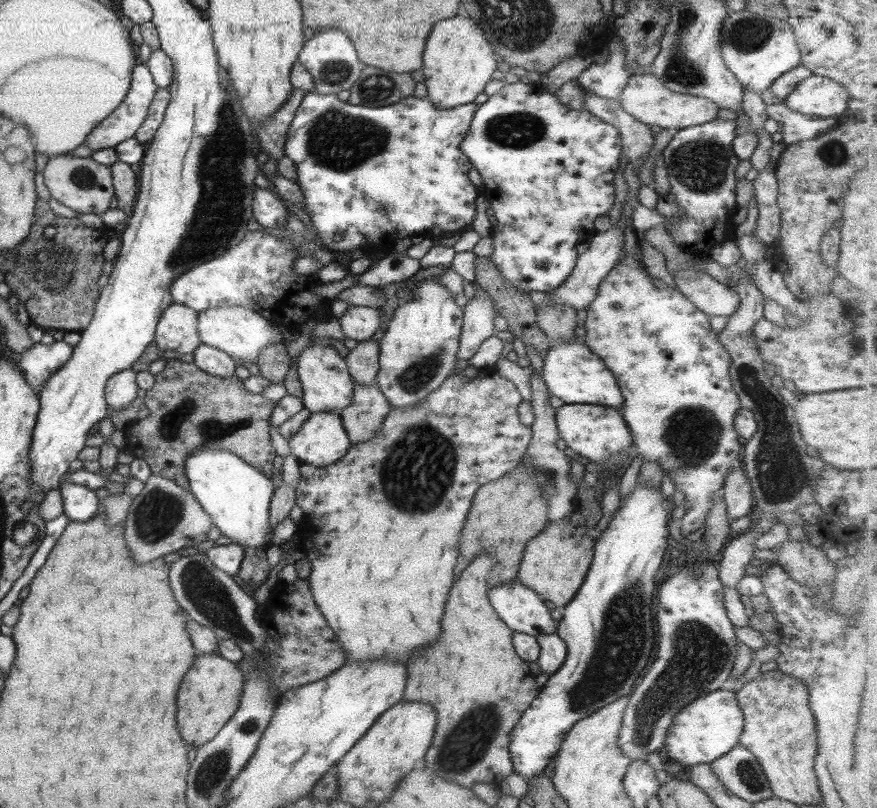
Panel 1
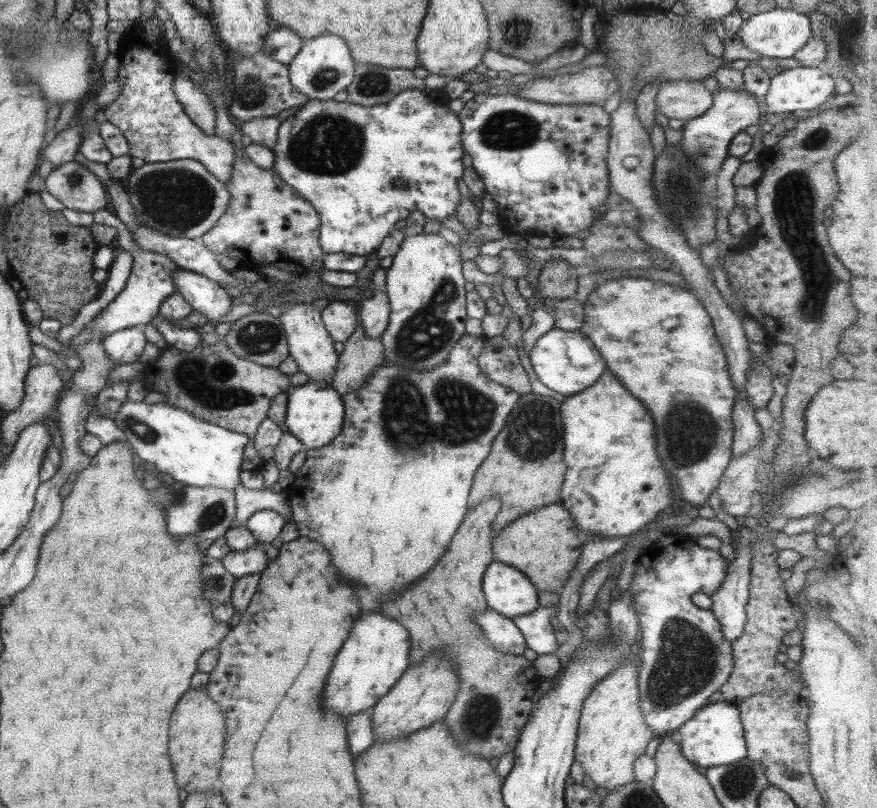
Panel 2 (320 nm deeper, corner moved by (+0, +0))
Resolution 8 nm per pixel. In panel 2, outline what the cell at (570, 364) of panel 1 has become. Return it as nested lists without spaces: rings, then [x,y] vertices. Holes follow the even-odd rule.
[[[555,328],[547,330],[545,334],[535,340],[533,347],[528,352],[528,358],[539,382],[557,394],[562,394],[565,398],[591,386],[591,383],[595,382],[606,367],[599,351],[585,335],[579,331]]]

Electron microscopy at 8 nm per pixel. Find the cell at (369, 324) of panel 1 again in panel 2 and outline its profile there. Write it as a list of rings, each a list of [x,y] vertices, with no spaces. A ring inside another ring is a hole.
[[[330,300],[321,310],[321,320],[332,342],[343,342],[356,325],[357,309],[341,301]]]

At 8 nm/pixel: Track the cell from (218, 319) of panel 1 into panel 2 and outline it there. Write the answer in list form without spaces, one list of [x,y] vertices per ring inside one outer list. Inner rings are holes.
[[[179,267],[171,273],[172,286],[193,312],[199,311],[207,320],[218,320],[230,305],[230,297],[214,280]]]

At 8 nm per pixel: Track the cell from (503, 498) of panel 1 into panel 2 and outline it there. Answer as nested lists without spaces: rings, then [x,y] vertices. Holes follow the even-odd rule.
[[[520,394],[509,411],[505,426],[491,442],[491,452],[480,464],[481,468],[477,468],[467,502],[471,508],[485,494],[501,500],[492,524],[492,536],[519,515],[559,501],[559,490],[566,472],[559,406],[561,402],[547,396]]]

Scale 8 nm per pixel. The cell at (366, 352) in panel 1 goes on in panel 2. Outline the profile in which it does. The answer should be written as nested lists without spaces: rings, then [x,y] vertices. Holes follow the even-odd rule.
[[[373,288],[372,295],[361,301],[358,315],[365,334],[368,337],[379,337],[387,328],[390,306],[386,292],[380,288]]]

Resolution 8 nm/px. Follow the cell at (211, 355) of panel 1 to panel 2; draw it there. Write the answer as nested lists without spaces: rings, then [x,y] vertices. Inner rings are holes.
[[[158,312],[152,316],[151,324],[161,334],[161,338],[165,340],[167,346],[176,348],[177,350],[187,352],[193,350],[197,345],[201,346],[202,342],[199,334],[192,328],[181,328],[170,323],[170,319],[160,315]]]

